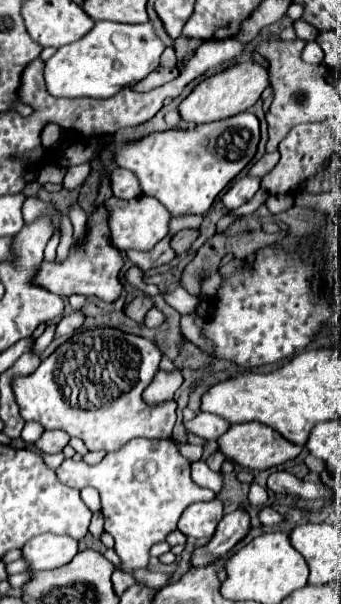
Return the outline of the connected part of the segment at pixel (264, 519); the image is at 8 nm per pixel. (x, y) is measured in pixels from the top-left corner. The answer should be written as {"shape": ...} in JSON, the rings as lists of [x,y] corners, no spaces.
{"shape":[[[265,507],[265,509],[259,513],[259,519],[261,519],[261,523],[263,523],[263,525],[271,527],[271,525],[281,525],[281,523],[285,521],[285,515],[277,513],[277,511],[275,511],[275,509],[271,509],[271,507]]]}

